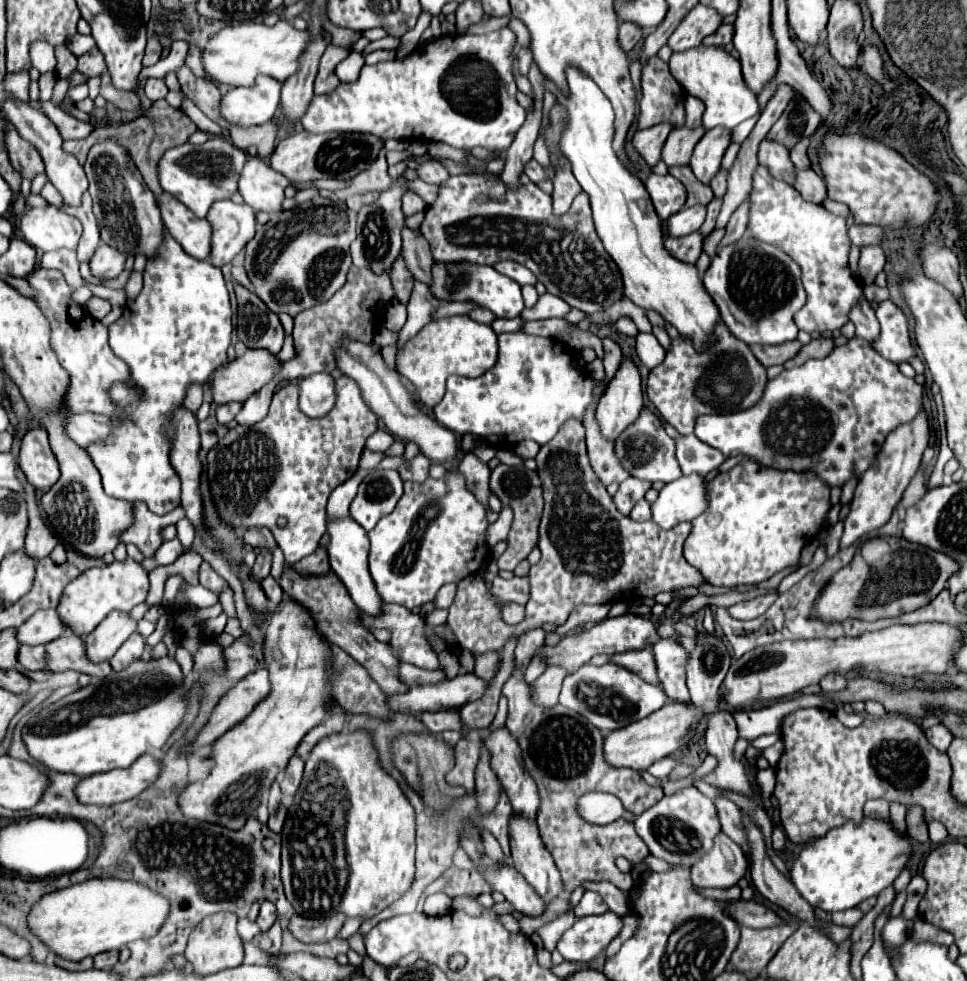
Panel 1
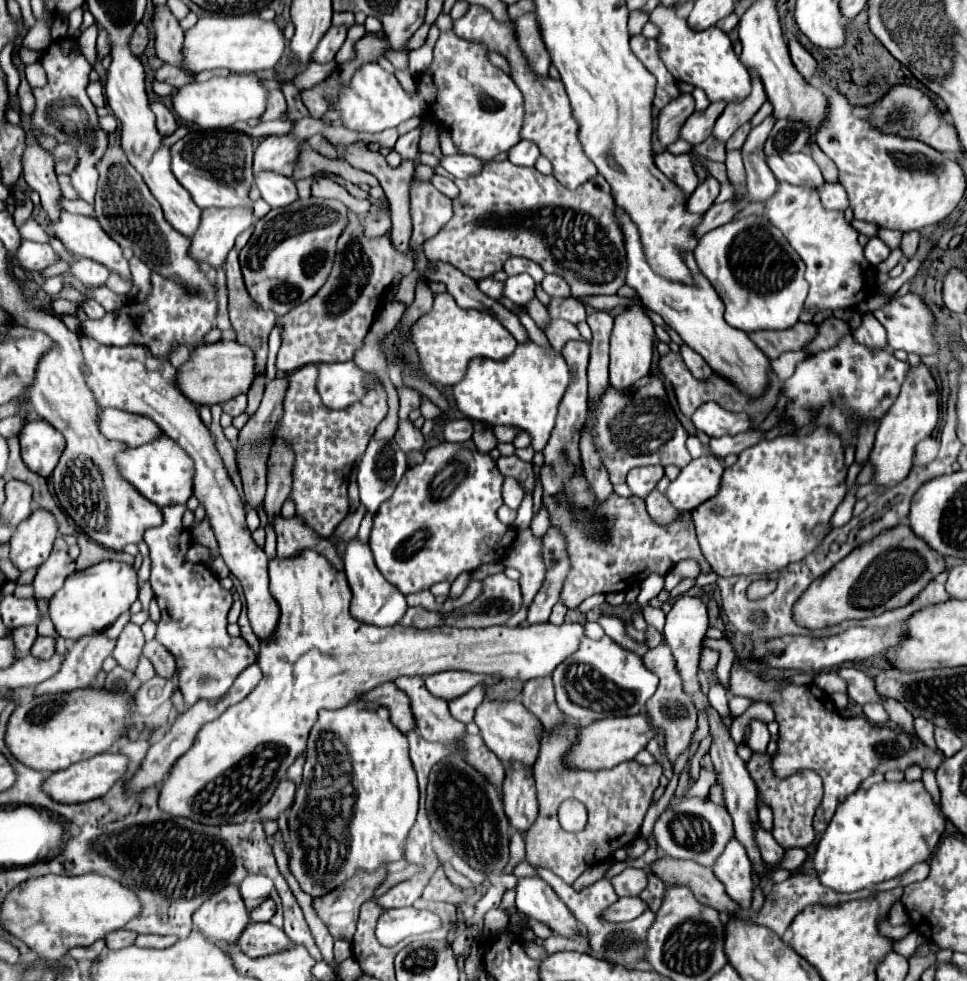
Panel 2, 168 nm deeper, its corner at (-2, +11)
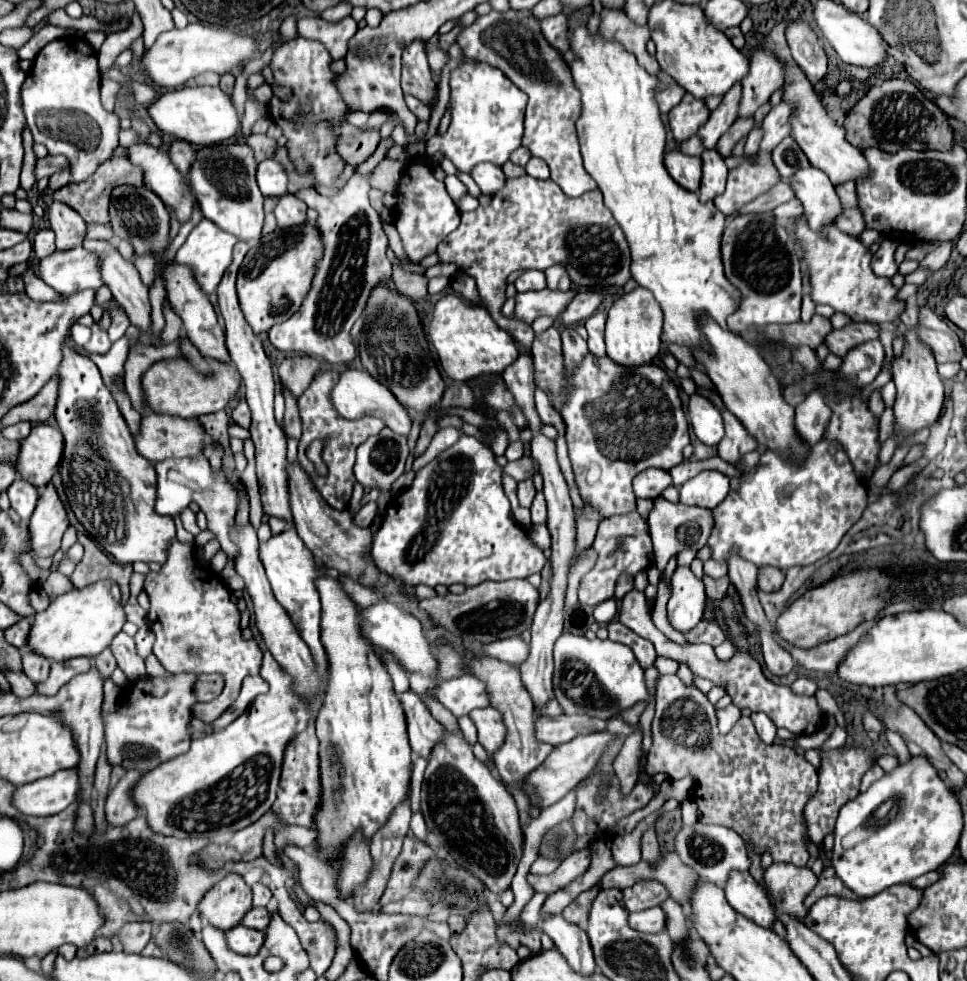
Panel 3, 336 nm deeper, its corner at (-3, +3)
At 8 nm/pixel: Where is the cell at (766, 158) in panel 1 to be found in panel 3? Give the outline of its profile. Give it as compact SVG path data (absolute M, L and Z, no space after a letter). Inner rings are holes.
M812 166L798 170L790 184L796 192L796 198L804 206L804 216L810 230L822 232L826 224L834 224L834 216L838 216L844 206L840 204L832 182L822 170Z

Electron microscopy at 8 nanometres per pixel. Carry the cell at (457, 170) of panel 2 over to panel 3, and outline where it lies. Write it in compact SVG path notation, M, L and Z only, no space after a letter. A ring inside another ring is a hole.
M490 162L478 164L472 170L472 178L476 180L476 184L480 186L480 190L486 196L494 196L494 192L498 192L498 188L502 188L502 184L506 182L502 166L496 166L496 164L490 164Z

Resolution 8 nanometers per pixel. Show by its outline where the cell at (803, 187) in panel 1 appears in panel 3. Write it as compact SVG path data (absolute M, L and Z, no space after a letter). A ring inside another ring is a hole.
M844 210L844 214L836 218L836 226L854 238L858 238L866 228L860 210Z

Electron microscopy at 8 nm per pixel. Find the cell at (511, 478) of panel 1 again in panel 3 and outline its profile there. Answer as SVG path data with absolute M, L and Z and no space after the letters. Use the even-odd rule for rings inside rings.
M522 456L520 460L516 462L508 462L502 470L504 474L512 476L514 480L526 480L526 478L532 478L534 476L534 462L532 462L532 456Z

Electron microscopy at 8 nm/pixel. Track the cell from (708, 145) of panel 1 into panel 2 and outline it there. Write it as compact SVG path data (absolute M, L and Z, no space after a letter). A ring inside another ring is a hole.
M751 72L753 76L753 90L751 90L751 96L747 96L747 100L739 102L739 104L729 104L725 106L723 114L717 118L715 126L713 126L713 132L711 136L719 142L725 142L741 124L749 122L753 118L753 114L761 108L761 104L767 100L765 96L765 90L763 90L763 84L761 80Z

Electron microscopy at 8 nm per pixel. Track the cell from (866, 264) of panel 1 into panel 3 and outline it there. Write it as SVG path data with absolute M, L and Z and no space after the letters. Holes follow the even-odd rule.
M886 238L880 244L878 252L872 258L872 270L874 270L874 274L886 276L886 278L892 278L894 274L898 274L898 264L894 260L896 246L898 246L898 242L896 240L890 240L890 238Z

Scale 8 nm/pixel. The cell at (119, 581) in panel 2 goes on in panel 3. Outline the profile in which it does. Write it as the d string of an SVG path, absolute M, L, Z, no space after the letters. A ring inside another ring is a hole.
M100 580L82 590L72 590L52 600L44 612L36 612L30 626L30 640L26 648L38 656L54 662L64 662L78 656L94 658L106 650L112 638L122 630L126 622L124 608L120 604L120 588L112 580Z

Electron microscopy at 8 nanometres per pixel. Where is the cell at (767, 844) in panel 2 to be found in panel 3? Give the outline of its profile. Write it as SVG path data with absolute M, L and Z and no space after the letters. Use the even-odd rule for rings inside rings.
M772 864L768 870L766 870L766 888L772 896L772 900L776 902L776 908L778 912L790 912L790 916L798 916L800 918L806 918L806 912L808 908L804 906L804 898L810 894L810 890L814 888L814 884L818 882L818 876L808 868L796 868L794 864Z

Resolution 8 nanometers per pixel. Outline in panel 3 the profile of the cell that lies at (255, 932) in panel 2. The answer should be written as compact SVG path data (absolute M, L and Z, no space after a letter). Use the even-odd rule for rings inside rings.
M238 924L238 928L230 928L230 932L224 932L224 936L230 950L238 954L248 954L248 956L254 956L264 942L264 932L246 928L242 924Z

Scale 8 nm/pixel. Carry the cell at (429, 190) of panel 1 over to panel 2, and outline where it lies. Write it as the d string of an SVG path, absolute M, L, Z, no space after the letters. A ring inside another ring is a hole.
M433 176L431 178L431 184L439 190L439 192L443 192L445 196L449 196L449 198L455 198L457 196L457 186L449 180L449 178L445 178L445 176Z

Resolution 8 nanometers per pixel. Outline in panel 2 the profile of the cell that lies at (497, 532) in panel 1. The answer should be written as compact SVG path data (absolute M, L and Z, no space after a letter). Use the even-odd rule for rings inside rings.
M505 478L505 482L503 482L503 502L505 502L511 510L517 510L517 508L519 508L523 496L525 496L525 492L523 492L523 488L517 484L517 480Z

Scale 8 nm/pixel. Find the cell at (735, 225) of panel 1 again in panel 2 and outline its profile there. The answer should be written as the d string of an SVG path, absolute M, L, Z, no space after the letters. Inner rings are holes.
M769 116L765 118L759 126L755 126L743 148L743 164L745 164L745 172L747 172L747 194L751 198L751 202L763 202L769 196L773 196L773 192L777 190L777 180L773 176L773 172L769 170L767 162L765 162L765 154L763 154L763 144L767 140L769 130L773 128L775 118Z

